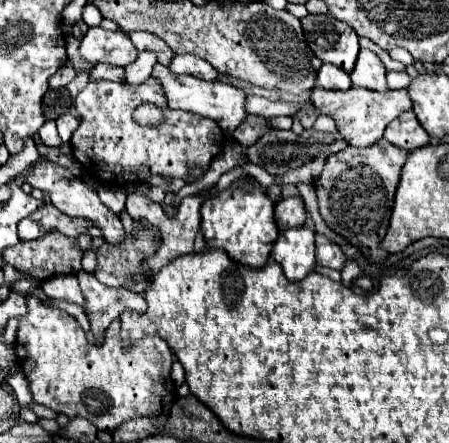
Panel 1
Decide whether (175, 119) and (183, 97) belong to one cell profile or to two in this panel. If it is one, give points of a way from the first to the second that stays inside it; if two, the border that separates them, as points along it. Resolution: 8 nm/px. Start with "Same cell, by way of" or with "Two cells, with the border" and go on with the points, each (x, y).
Two cells, with the border (152, 75), (162, 83), (168, 106), (171, 109), (187, 110), (188, 112), (194, 112), (194, 114), (211, 118), (213, 121), (218, 122), (227, 137)

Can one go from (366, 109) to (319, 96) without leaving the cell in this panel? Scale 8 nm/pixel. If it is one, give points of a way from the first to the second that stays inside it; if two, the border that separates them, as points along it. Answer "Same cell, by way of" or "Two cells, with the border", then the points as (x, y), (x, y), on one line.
Same cell, by way of (343, 97)

